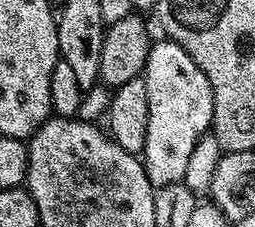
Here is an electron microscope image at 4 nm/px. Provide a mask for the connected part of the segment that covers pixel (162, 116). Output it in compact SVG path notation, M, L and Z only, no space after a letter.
M170 40L156 41L147 57L145 81L149 92L149 128L141 161L151 185L158 188L183 181L193 148L211 129L213 88L197 68L197 60L181 44Z

